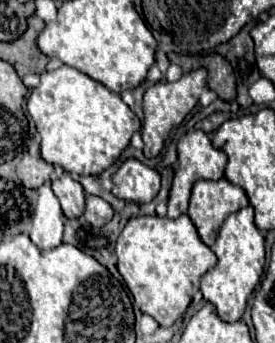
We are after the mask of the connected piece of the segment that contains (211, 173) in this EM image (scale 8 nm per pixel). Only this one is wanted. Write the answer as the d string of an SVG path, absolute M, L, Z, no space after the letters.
M191 130L187 132L179 144L177 144L177 154L179 154L179 168L173 176L173 186L169 192L169 210L167 210L167 218L179 218L181 214L187 212L189 206L189 196L191 196L191 188L197 180L221 180L223 178L223 170L227 166L227 156L223 150L217 150L211 146L211 140L207 138L205 132L201 130Z

